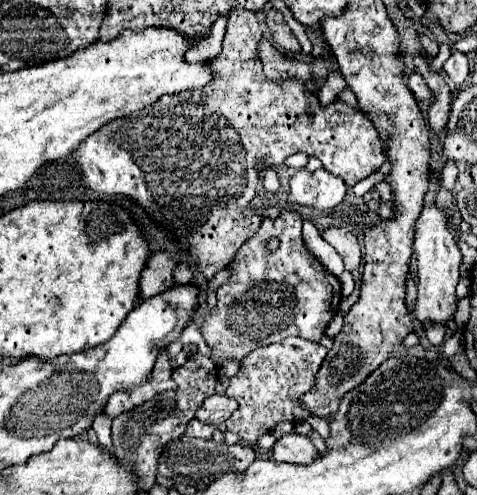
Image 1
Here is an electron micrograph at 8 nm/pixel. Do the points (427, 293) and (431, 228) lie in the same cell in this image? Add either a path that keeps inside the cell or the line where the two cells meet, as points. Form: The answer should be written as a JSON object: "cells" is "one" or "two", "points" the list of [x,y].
{"cells":"one","points":[[431,271]]}

